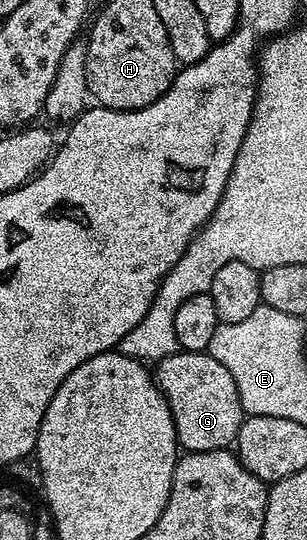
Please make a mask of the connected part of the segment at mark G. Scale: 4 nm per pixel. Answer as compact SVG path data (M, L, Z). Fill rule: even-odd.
M178 351L159 361L154 376L161 393L168 400L181 450L190 453L218 451L228 449L235 442L246 414L230 371L226 371L226 367L222 367L211 353Z

